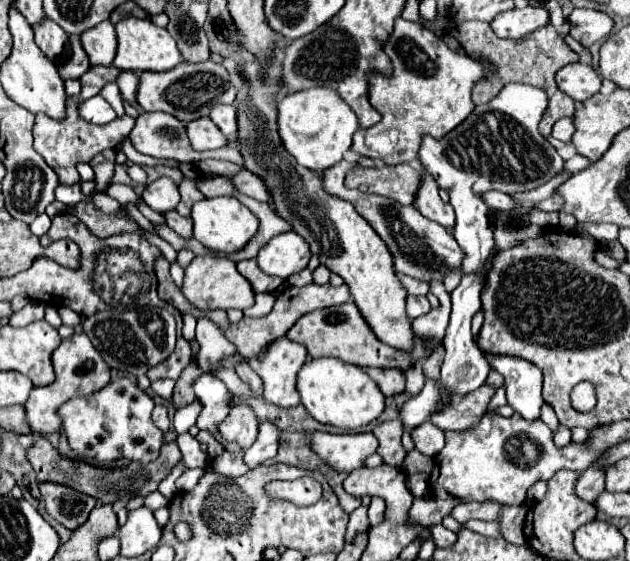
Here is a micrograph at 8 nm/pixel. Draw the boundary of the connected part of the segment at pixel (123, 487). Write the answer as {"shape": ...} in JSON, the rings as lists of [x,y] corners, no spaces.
{"shape":[[[34,437],[32,447],[26,449],[26,455],[28,455],[30,465],[36,471],[38,483],[42,483],[42,481],[60,483],[60,485],[72,487],[80,493],[86,493],[90,497],[96,497],[102,503],[116,503],[118,499],[128,501],[136,495],[148,495],[150,491],[156,491],[158,485],[168,477],[168,473],[182,461],[182,453],[180,453],[178,445],[166,443],[160,451],[160,457],[154,463],[148,463],[144,467],[140,467],[138,463],[132,463],[124,469],[98,469],[98,467],[92,467],[88,463],[82,463],[82,461],[70,461],[70,459],[60,457],[58,451],[44,437]]]}

